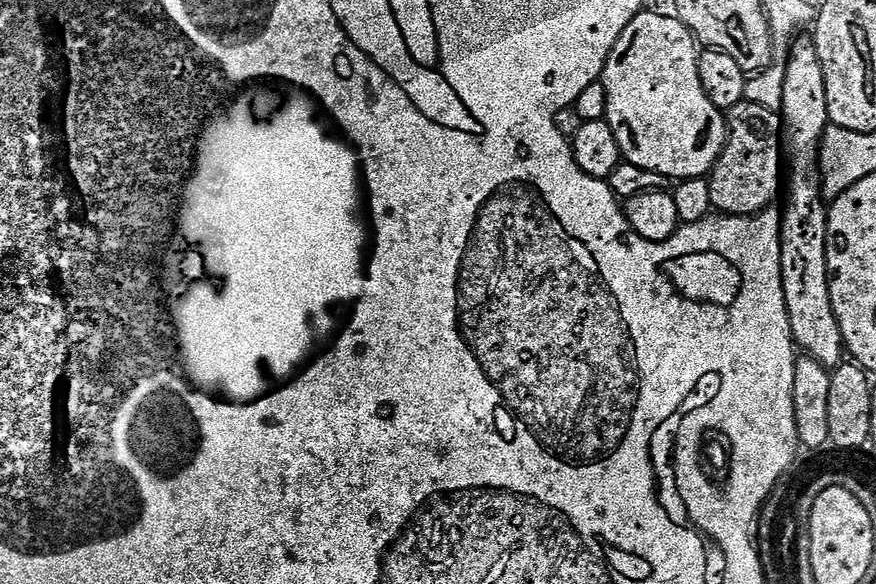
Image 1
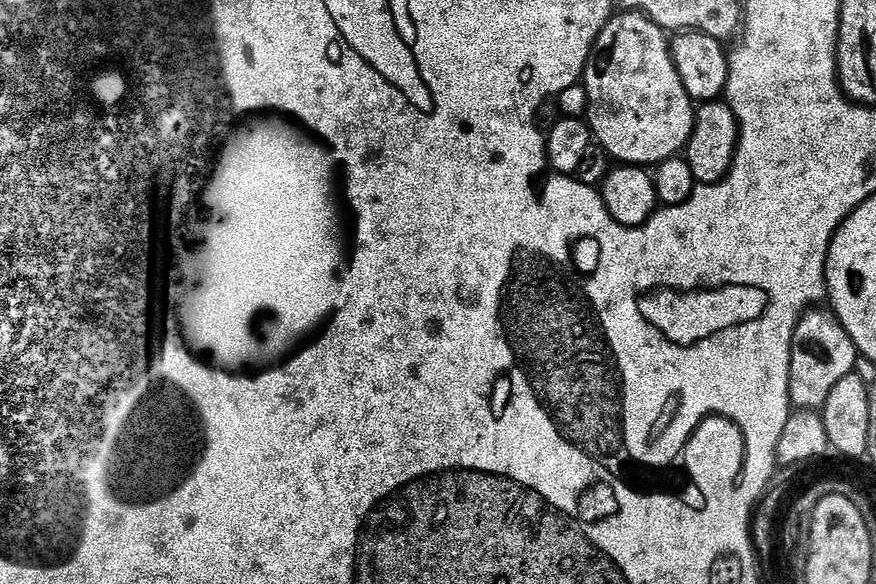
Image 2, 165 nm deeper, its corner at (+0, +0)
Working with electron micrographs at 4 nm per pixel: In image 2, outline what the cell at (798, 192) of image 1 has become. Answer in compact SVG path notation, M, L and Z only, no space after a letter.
M824 306L809 308L792 335L792 361L788 379L788 397L792 399L792 408L806 412L823 409L826 398L830 398L830 390L834 390L834 386L838 386L846 374L857 371L857 368L856 344L840 325L835 312Z

